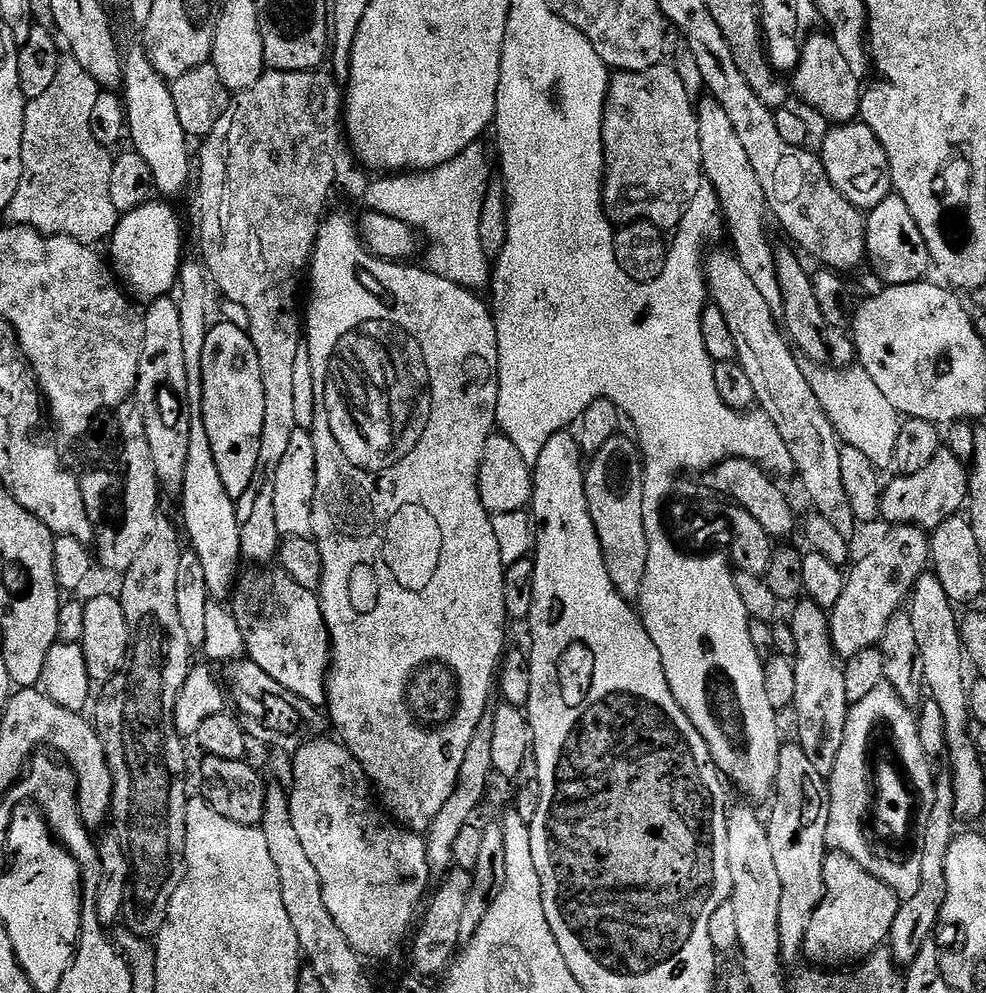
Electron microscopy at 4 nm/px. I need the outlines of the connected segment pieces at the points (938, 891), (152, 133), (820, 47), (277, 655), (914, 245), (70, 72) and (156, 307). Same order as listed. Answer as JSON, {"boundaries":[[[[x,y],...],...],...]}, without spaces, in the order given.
{"boundaries":[[[[939,777],[936,780],[934,804],[926,825],[924,850],[918,857],[920,864],[918,890],[910,898],[901,900],[898,914],[894,914],[894,926],[890,926],[890,934],[886,941],[893,960],[900,966],[910,965],[914,962],[914,958],[918,958],[922,945],[933,939],[932,931],[940,924],[940,911],[946,902],[946,853],[956,834],[954,798],[951,777]]],[[[143,47],[127,50],[123,57],[122,99],[126,132],[130,140],[132,136],[131,147],[146,160],[146,166],[150,166],[155,191],[159,195],[161,192],[164,198],[178,195],[187,186],[188,175],[194,172],[193,157],[192,160],[188,157],[190,137],[182,130],[182,122],[178,122],[178,110],[174,110],[171,87],[154,70]]],[[[831,35],[812,36],[807,41],[803,41],[800,49],[800,62],[796,65],[790,76],[790,88],[793,93],[796,92],[813,108],[816,112],[821,112],[826,119],[832,120],[833,125],[850,124],[859,117],[860,98],[862,95],[862,83],[856,77],[856,72],[852,69],[852,64],[848,61],[849,53],[845,49],[836,45],[835,39]]],[[[252,568],[250,570],[252,571],[245,571],[237,579],[230,602],[235,621],[238,622],[238,628],[242,632],[247,657],[296,697],[316,707],[323,707],[327,703],[327,673],[331,664],[331,644],[319,595],[298,585],[298,582],[294,582],[281,569]]],[[[889,194],[878,206],[867,213],[866,242],[868,243],[867,259],[872,260],[872,268],[884,279],[885,285],[915,284],[923,281],[930,272],[932,259],[926,246],[926,238],[922,238],[922,230],[918,230],[918,222],[914,222],[914,214],[906,207],[906,202],[895,194]]],[[[68,54],[61,59],[53,85],[39,98],[25,103],[22,178],[10,206],[2,213],[9,225],[32,228],[44,236],[69,236],[89,246],[99,245],[99,240],[107,241],[111,237],[118,223],[118,213],[110,199],[110,170],[114,156],[97,142],[94,134],[90,134],[90,114],[101,91],[81,63]]],[[[165,298],[151,301],[143,313],[144,337],[142,338],[142,358],[138,362],[138,378],[136,379],[136,391],[134,393],[135,407],[142,410],[144,425],[146,426],[146,442],[150,442],[150,458],[154,458],[154,470],[158,474],[158,482],[165,493],[183,493],[184,479],[186,478],[186,453],[190,450],[190,438],[187,431],[175,432],[170,425],[164,421],[160,413],[160,387],[167,382],[171,376],[182,378],[186,374],[186,353],[182,350],[182,325],[178,318],[178,306],[176,300]]]]}

